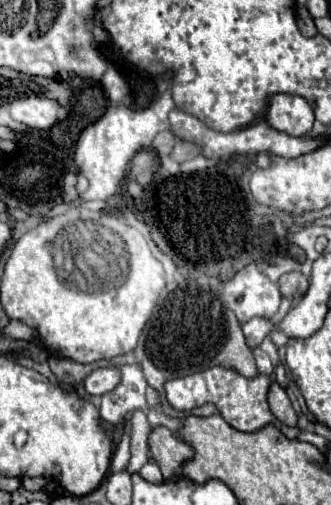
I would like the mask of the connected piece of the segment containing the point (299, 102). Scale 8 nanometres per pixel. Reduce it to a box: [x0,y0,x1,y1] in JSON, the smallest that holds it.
[266,93,314,137]

